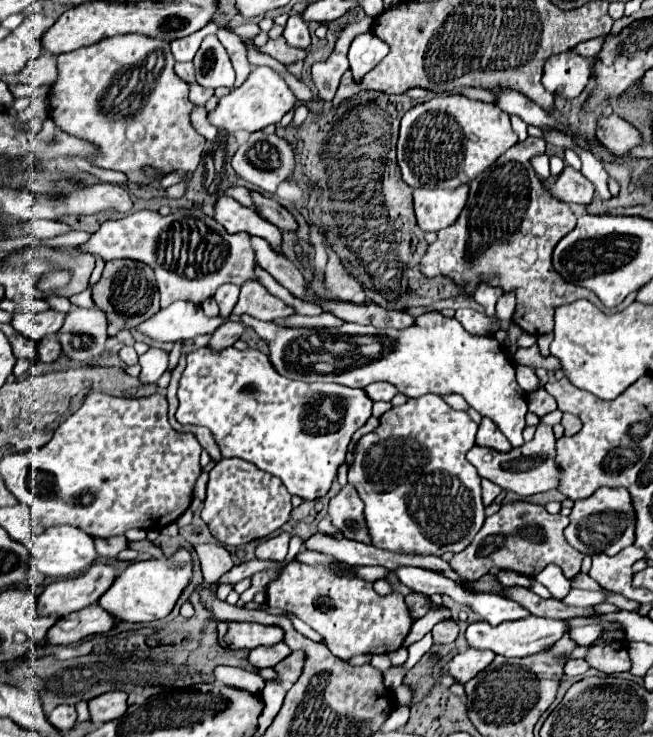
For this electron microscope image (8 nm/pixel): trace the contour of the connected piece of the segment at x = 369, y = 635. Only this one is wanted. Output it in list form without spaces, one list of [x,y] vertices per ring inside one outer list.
[[[292,561],[268,587],[270,593],[266,591],[266,595],[270,607],[280,607],[308,623],[326,639],[328,649],[344,661],[360,653],[380,655],[400,649],[414,623],[404,605],[404,595],[392,593],[380,597],[372,583],[360,577],[338,575],[326,565],[304,565]]]

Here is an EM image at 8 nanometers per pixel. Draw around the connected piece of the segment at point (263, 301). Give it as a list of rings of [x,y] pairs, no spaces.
[[[248,281],[242,285],[240,301],[234,307],[234,315],[238,315],[238,317],[250,315],[250,317],[256,317],[262,321],[272,321],[276,317],[288,317],[294,313],[296,313],[296,309],[292,305],[270,295],[264,289],[264,285],[256,283],[256,281]]]

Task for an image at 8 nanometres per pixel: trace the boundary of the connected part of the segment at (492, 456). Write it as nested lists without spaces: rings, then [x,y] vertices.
[[[538,423],[536,427],[536,435],[530,443],[524,443],[518,449],[512,449],[510,453],[496,453],[492,449],[484,449],[474,445],[468,453],[466,459],[476,467],[478,475],[482,479],[492,481],[494,485],[502,487],[504,491],[514,491],[520,497],[528,497],[528,495],[536,495],[536,493],[544,493],[548,489],[556,489],[558,485],[558,467],[554,463],[556,457],[556,449],[554,449],[554,435],[552,435],[552,427]]]

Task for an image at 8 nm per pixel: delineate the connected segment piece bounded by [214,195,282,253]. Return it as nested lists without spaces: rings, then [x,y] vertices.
[[[226,195],[220,197],[216,203],[216,217],[214,219],[218,223],[222,223],[228,233],[246,231],[250,235],[266,239],[270,243],[270,247],[280,253],[280,243],[282,243],[280,229],[276,225],[268,223],[266,219],[262,219],[254,209],[240,205],[236,199],[226,197]]]

